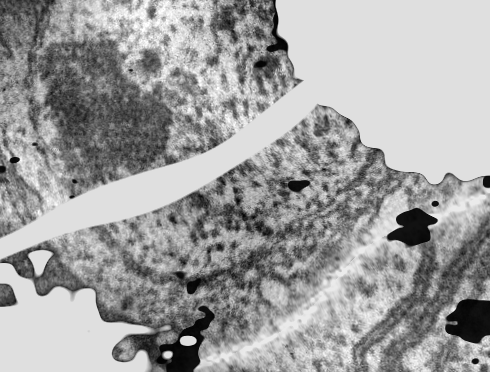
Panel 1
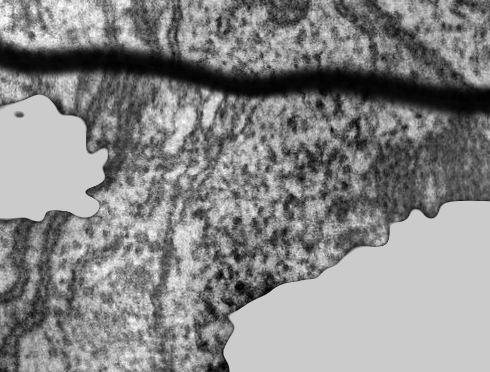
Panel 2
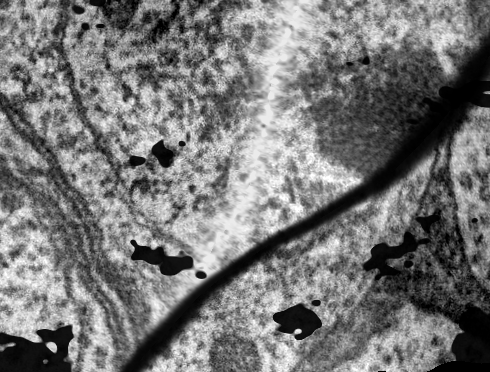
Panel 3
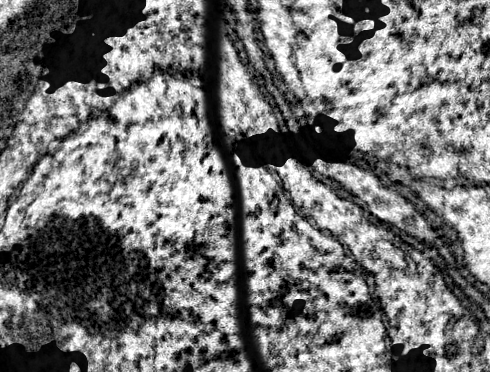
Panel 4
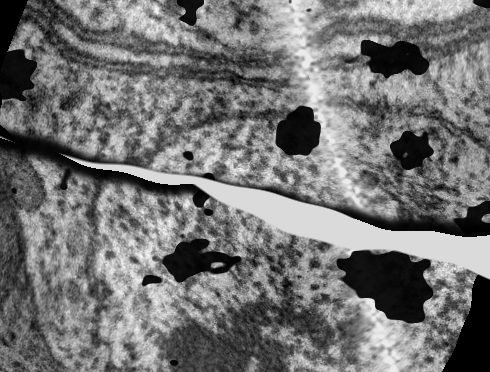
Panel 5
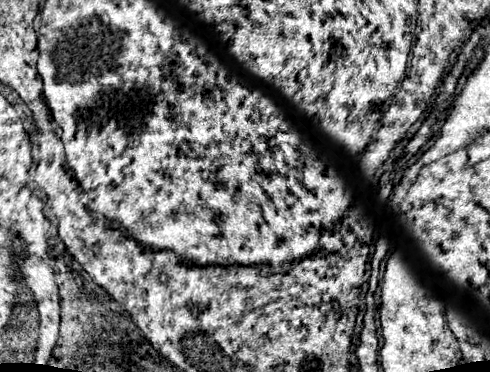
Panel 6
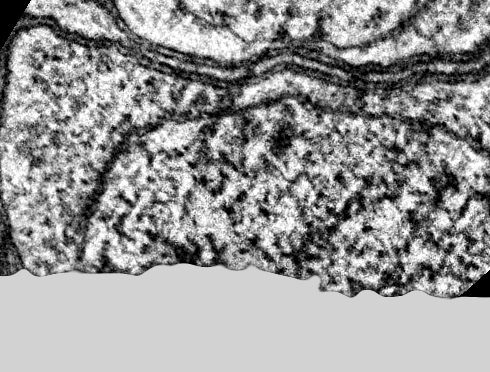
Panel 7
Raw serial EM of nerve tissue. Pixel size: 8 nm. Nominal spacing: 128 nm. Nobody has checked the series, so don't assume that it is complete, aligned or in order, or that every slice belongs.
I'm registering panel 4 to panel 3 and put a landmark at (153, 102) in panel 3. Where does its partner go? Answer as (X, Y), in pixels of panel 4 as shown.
(273, 273)

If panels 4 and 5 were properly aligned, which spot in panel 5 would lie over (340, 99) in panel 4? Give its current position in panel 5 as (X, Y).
(262, 10)

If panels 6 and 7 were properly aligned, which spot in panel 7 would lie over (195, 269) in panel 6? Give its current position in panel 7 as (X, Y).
(77, 206)

